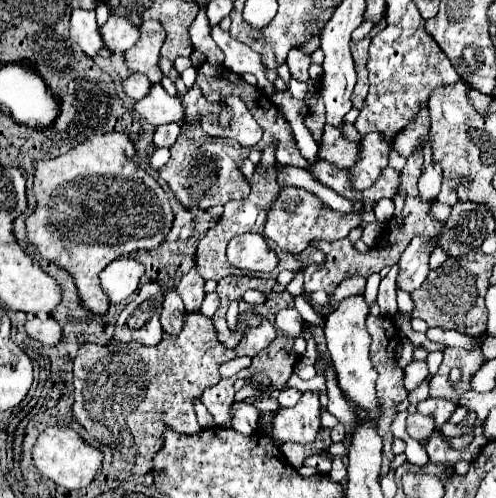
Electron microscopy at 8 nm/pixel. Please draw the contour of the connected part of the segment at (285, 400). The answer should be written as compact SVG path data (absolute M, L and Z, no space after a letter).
M284 389L284 391L280 391L280 395L278 395L278 403L280 403L282 407L290 407L290 405L294 405L294 403L298 401L300 395L302 395L302 393L300 393L298 389Z

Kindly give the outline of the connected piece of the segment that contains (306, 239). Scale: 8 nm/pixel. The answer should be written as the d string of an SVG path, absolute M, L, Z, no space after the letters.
M290 185L290 187L284 187L278 193L276 201L272 203L272 207L268 211L264 235L268 239L272 239L282 251L302 253L312 239L322 239L322 241L332 243L332 241L348 237L348 233L362 223L362 211L364 211L364 203L354 201L352 213L340 213L336 209L330 209L318 195Z

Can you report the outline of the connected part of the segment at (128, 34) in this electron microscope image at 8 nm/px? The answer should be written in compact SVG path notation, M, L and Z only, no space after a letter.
M116 15L108 17L108 21L100 29L100 35L102 35L106 49L112 53L128 51L140 37L136 25L132 25L130 21L126 21L122 17L116 17Z

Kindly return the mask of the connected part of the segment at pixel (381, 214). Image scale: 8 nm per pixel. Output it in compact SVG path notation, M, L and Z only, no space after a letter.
M380 199L376 205L374 205L374 213L376 217L386 223L392 219L392 213L394 213L394 201L392 199Z

